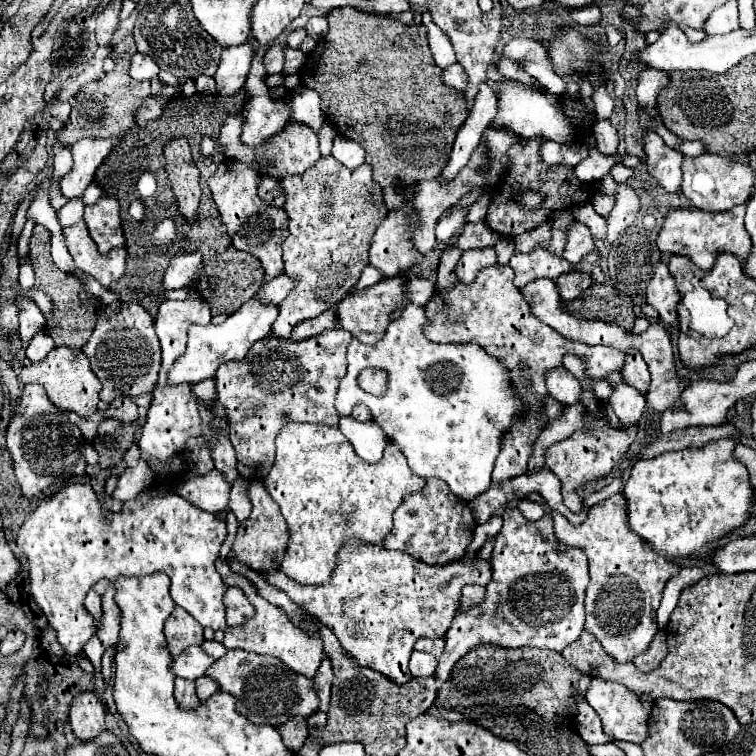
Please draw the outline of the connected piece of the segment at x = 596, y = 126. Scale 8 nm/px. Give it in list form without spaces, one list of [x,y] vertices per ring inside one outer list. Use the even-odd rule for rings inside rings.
[[[597,119],[592,126],[592,134],[595,136],[596,148],[608,156],[615,155],[619,144],[616,129],[608,119]]]

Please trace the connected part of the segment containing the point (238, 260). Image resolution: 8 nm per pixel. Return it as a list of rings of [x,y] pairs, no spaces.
[[[230,246],[222,256],[210,260],[204,264],[204,274],[198,280],[198,292],[200,296],[208,302],[212,316],[216,314],[234,314],[248,298],[252,298],[256,294],[256,288],[262,286],[264,282],[264,270],[258,264],[258,260],[248,254],[248,252],[240,252],[234,246]]]

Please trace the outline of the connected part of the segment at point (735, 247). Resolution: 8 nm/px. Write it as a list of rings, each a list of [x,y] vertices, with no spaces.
[[[746,204],[736,206],[734,210],[728,212],[702,212],[702,210],[672,210],[668,212],[664,220],[664,228],[658,234],[658,248],[664,254],[682,254],[692,258],[692,262],[700,270],[712,270],[716,256],[722,252],[730,252],[736,258],[748,258],[752,252],[752,240],[744,228],[744,214],[746,214]]]

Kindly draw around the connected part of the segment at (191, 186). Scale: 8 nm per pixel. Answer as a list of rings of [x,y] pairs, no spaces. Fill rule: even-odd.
[[[184,138],[172,140],[164,148],[166,172],[170,186],[178,198],[178,208],[186,218],[196,216],[196,208],[200,202],[200,186],[198,186],[198,168],[192,162],[190,146]]]

